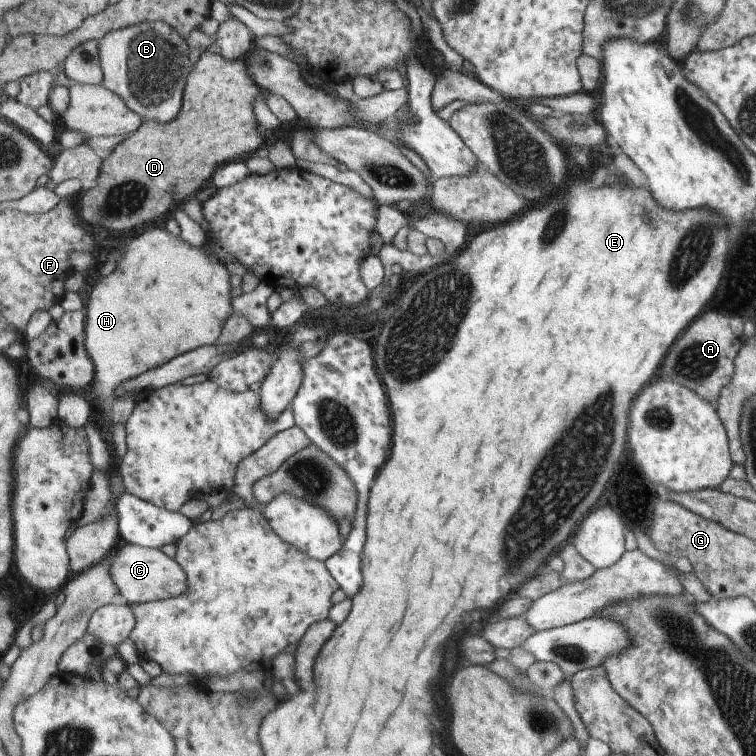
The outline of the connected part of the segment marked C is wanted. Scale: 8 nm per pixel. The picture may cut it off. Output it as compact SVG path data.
M121 543L112 558L112 577L119 587L120 594L128 602L169 600L187 592L187 572L182 564L161 550L153 547L142 547L136 544Z

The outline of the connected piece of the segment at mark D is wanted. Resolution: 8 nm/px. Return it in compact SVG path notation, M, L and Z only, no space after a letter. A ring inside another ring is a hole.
M206 51L204 55L201 56L199 63L192 66L192 72L188 77L188 84L186 85L184 93L184 107L182 108L180 115L177 116L177 119L172 122L167 122L167 124L155 121L144 121L141 128L139 128L135 134L124 139L106 156L105 159L103 159L97 182L94 185L87 186L86 194L79 198L78 211L81 222L86 225L100 226L106 231L111 232L127 232L127 230L143 228L143 226L147 226L147 224L151 224L151 222L157 222L161 216L165 216L165 214L173 208L174 204L177 206L178 204L181 204L181 202L189 200L191 195L197 195L207 186L207 183L215 179L216 171L220 167L230 161L246 160L252 154L263 152L268 141L268 135L260 126L257 126L257 118L255 118L255 110L253 110L253 102L255 102L257 98L264 98L264 96L264 91L256 84L255 80L253 80L252 76L249 74L245 58L239 60L227 60L227 58L223 57L221 54L213 54L213 52Z

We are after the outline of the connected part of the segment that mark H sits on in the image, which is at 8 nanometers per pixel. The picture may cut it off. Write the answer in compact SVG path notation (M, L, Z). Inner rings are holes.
M166 226L163 228L155 227L142 232L140 235L132 238L131 241L125 243L121 256L117 261L117 265L113 272L107 277L101 277L90 290L89 302L87 302L86 312L86 328L85 328L85 344L88 353L91 355L95 365L95 380L91 385L94 392L101 393L101 398L97 396L97 403L99 404L96 410L99 413L100 425L104 427L113 426L112 413L117 399L117 388L121 388L121 384L127 380L133 380L141 374L147 374L150 370L163 367L165 364L171 362L181 355L204 348L205 346L214 346L221 338L225 324L228 323L233 316L233 296L231 296L231 274L225 267L225 262L219 262L217 258L213 258L206 247L190 246L181 240L180 236L175 236L167 230Z

